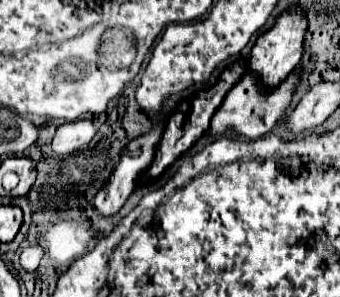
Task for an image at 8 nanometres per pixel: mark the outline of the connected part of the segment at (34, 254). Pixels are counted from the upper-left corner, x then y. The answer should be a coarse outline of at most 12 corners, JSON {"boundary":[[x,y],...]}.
{"boundary":[[28,246],[20,254],[20,266],[34,272],[42,260],[42,246]]}

